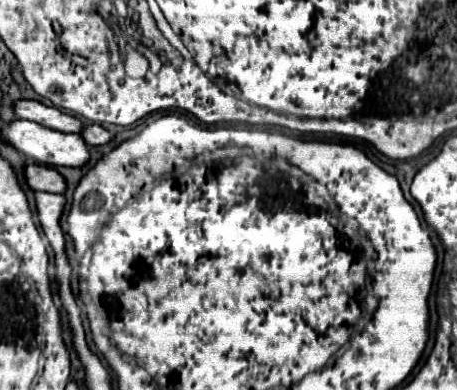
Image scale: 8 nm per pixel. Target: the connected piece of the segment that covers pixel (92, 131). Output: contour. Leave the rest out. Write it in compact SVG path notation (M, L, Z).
M87 125L81 133L81 137L89 143L89 145L107 145L113 141L113 135L103 129L101 125Z

